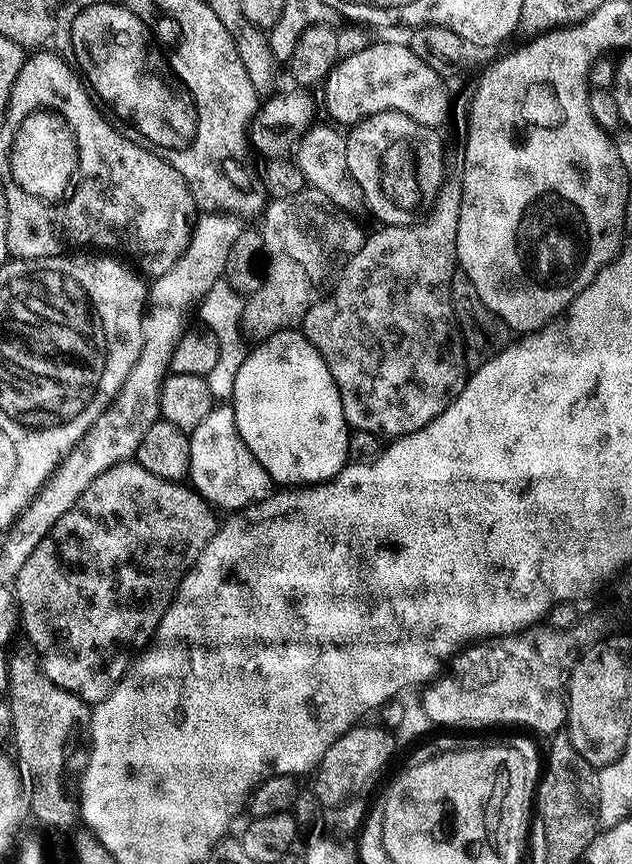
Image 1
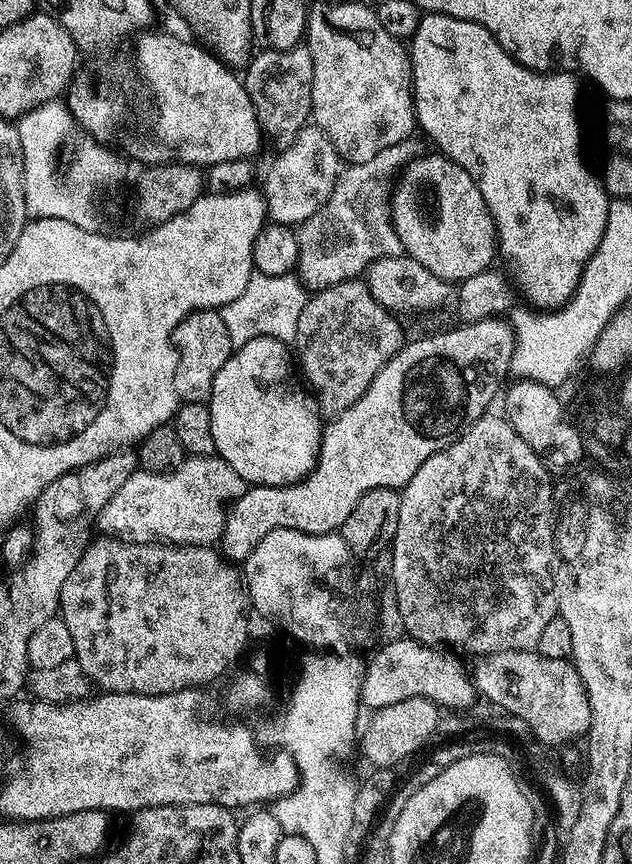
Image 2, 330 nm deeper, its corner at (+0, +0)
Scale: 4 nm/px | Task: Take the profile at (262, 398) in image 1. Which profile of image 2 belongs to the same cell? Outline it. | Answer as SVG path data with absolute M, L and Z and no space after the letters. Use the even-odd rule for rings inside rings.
M273 337L252 338L245 345L237 347L226 366L218 370L206 401L210 410L210 434L214 438L215 455L221 456L230 470L242 477L248 486L295 484L312 471L320 453L322 412L316 397L298 379L293 361L292 364L288 361L288 352L290 356L289 345Z

